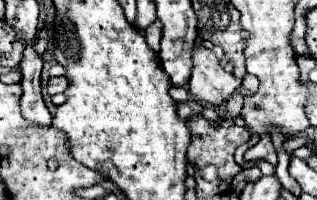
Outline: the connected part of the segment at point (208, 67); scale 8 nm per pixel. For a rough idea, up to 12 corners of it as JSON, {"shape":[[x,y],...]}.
{"shape":[[206,47],[194,49],[188,91],[220,107],[242,85]]}

